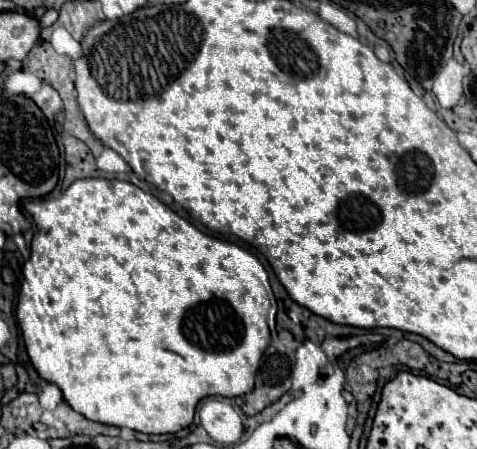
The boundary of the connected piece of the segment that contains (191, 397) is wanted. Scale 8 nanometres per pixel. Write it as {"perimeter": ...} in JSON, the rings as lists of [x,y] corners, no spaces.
{"perimeter":[[[78,179],[58,199],[48,197],[30,200],[24,205],[34,217],[38,235],[30,245],[30,259],[22,267],[23,282],[16,307],[18,325],[26,343],[28,357],[42,379],[60,387],[64,401],[80,411],[90,421],[104,425],[128,427],[142,433],[176,433],[194,421],[194,411],[200,399],[210,395],[240,397],[252,391],[262,357],[270,343],[270,332],[276,330],[277,301],[272,291],[268,273],[263,265],[248,251],[228,241],[208,237],[192,223],[176,215],[170,207],[154,195],[144,193],[128,181],[110,179]]]}

